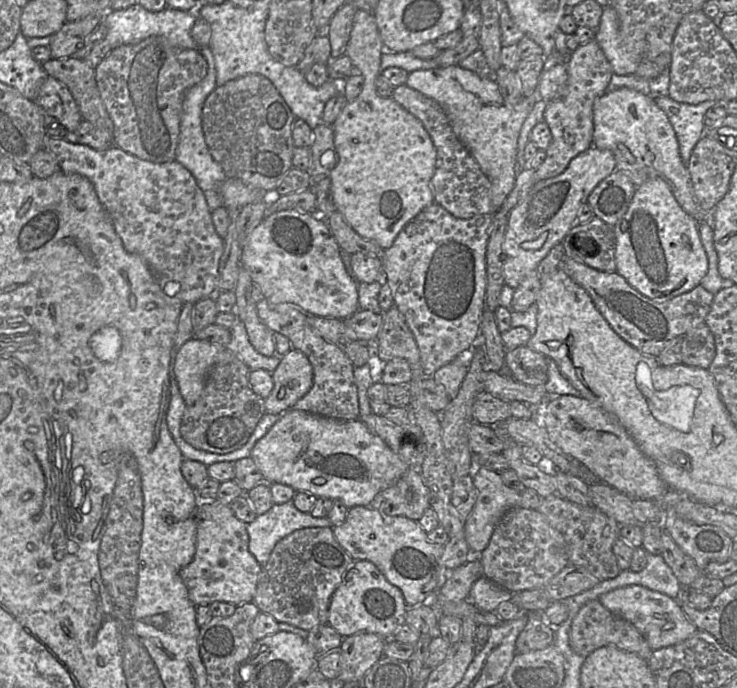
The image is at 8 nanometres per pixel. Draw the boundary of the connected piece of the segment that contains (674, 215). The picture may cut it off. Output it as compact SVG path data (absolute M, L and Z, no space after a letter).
M660 177L636 187L631 203L613 226L616 272L639 293L667 301L700 285L708 272L708 258L700 239L698 222L688 215Z

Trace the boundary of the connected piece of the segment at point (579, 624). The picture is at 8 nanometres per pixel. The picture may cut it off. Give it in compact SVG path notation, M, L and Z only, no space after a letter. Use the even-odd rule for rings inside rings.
M591 600L584 604L572 620L569 645L576 654L583 657L587 657L601 647L615 646L620 650L634 653L647 661L653 651L633 624L612 614L598 600Z

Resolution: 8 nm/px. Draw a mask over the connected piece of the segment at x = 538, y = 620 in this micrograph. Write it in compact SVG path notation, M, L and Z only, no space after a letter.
M543 612L527 613L528 621L516 640L516 653L542 650L552 645L554 628L543 620Z

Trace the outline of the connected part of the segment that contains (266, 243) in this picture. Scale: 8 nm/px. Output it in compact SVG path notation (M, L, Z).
M282 210L265 216L246 237L242 245L240 265L248 271L252 282L269 302L292 303L308 315L346 319L360 309L358 281L348 274L340 249L325 219L317 213Z

